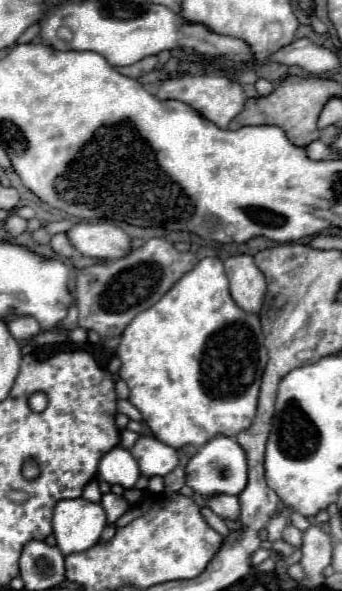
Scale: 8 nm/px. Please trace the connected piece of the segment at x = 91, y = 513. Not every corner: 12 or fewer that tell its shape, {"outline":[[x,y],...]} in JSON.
{"outline":[[61,500],[53,534],[63,556],[95,546],[101,504]]}

